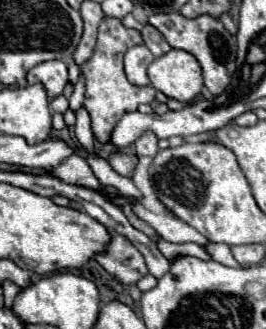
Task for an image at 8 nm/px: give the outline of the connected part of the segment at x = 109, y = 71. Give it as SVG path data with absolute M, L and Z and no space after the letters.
M105 17L99 25L99 35L97 35L97 45L93 49L93 57L81 65L81 73L85 77L85 109L91 115L91 129L95 137L101 143L109 141L109 135L115 127L115 123L123 117L123 113L135 111L141 103L151 103L155 101L155 87L137 87L127 81L125 71L123 71L123 57L127 49L141 45L143 37L137 29L127 29L119 19Z

